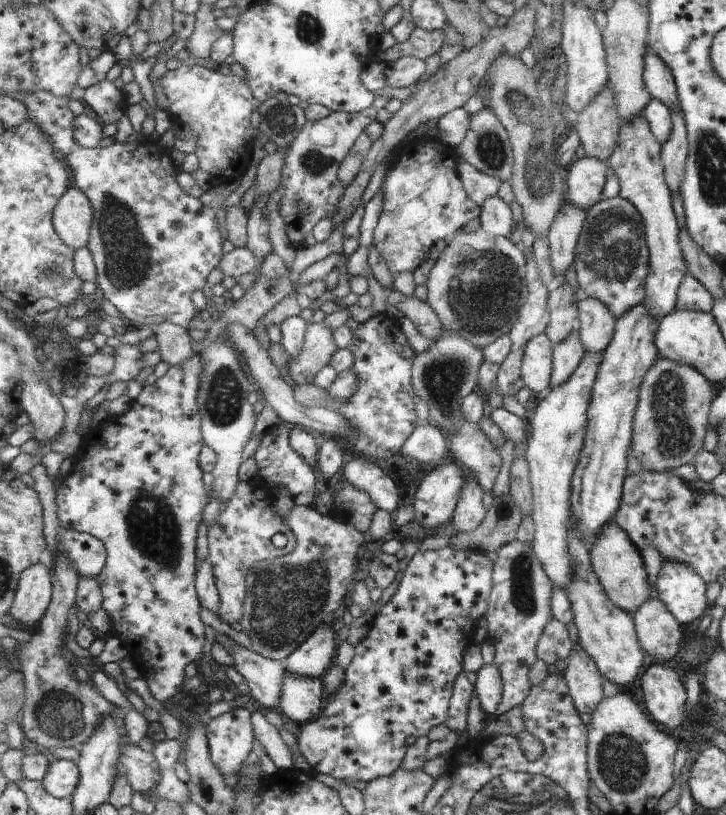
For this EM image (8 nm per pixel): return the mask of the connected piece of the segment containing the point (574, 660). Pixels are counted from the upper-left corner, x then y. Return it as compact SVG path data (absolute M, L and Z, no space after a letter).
M584 648L572 654L564 676L580 713L593 714L606 699L605 677L595 659Z

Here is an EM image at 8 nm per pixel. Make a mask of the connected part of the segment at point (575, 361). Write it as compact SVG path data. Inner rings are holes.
M580 331L574 332L568 341L555 344L552 390L566 384L574 376L586 354L588 354L588 350L581 340Z

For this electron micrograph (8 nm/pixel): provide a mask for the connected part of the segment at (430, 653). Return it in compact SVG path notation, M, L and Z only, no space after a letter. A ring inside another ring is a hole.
M446 547L438 551L418 551L411 560L409 567L404 573L402 582L398 586L396 594L392 600L381 608L376 615L376 620L371 627L371 631L367 638L356 646L356 654L346 673L346 679L341 684L339 690L329 696L326 700L326 707L323 716L319 720L310 722L304 726L302 736L298 743L301 753L306 757L312 767L312 771L322 774L328 774L335 779L342 780L346 784L354 784L356 782L367 782L379 780L383 777L396 775L406 761L409 750L408 738L427 736L436 726L446 724L450 719L451 703L454 695L457 679L465 672L464 662L468 648L475 644L476 628L478 620L484 617L489 610L491 603L491 595L495 589L495 563L488 558L487 554L478 550L454 550L454 548Z

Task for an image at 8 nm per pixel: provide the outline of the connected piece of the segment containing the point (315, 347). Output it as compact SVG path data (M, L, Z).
M311 323L307 333L306 347L298 359L294 359L289 367L291 383L294 385L308 385L316 381L317 375L333 362L340 351L335 340L332 327Z

